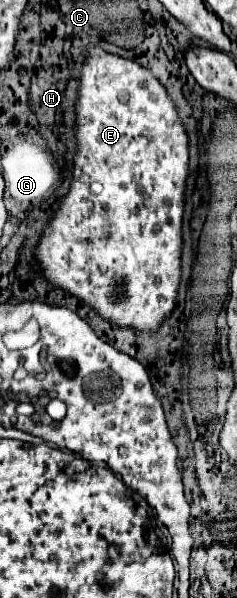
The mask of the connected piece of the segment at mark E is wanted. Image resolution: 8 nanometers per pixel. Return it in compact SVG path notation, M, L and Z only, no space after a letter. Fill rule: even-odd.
M89 46L83 68L79 74L79 86L77 86L77 102L75 102L75 156L73 156L73 172L71 172L71 188L61 198L59 208L49 218L47 226L43 228L43 234L39 236L39 244L35 248L35 270L49 280L55 288L61 288L69 292L71 296L77 296L79 300L87 302L103 320L107 320L113 326L119 328L133 328L139 332L157 332L157 328L173 314L177 306L177 290L181 282L181 250L183 250L183 206L185 206L185 188L187 188L187 176L189 176L189 136L185 132L185 126L177 114L177 108L167 92L167 88L151 74L149 68L137 64L135 60L127 60L115 54L105 52L99 46ZM93 184L101 184L99 192L93 192Z

